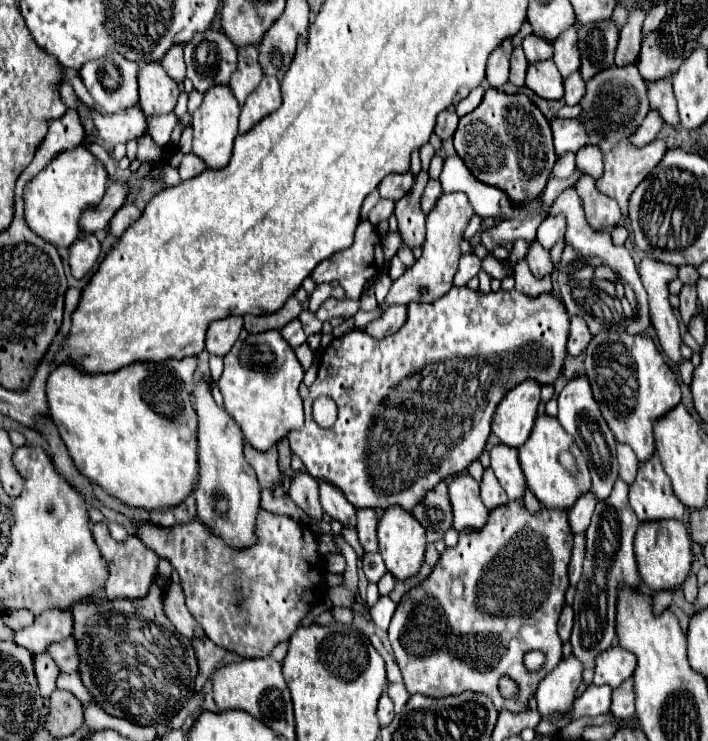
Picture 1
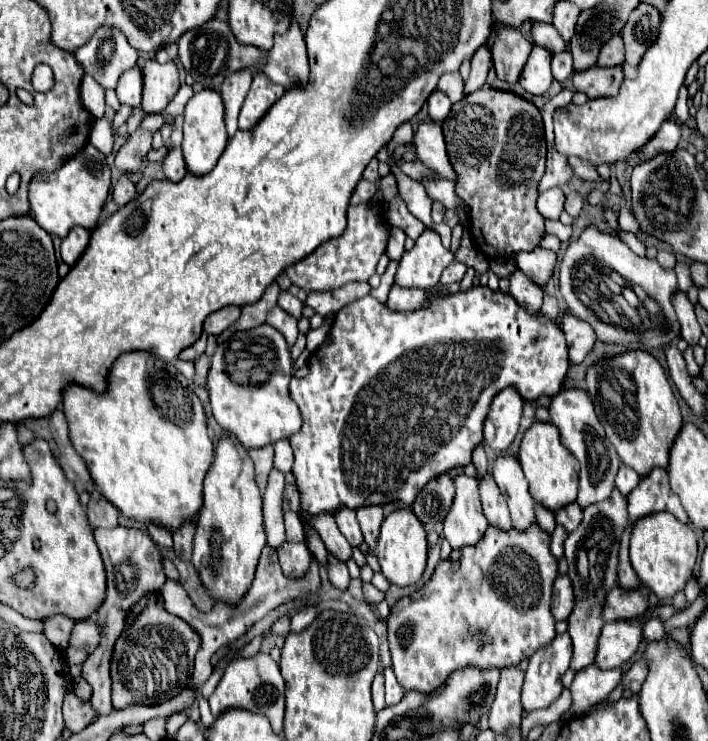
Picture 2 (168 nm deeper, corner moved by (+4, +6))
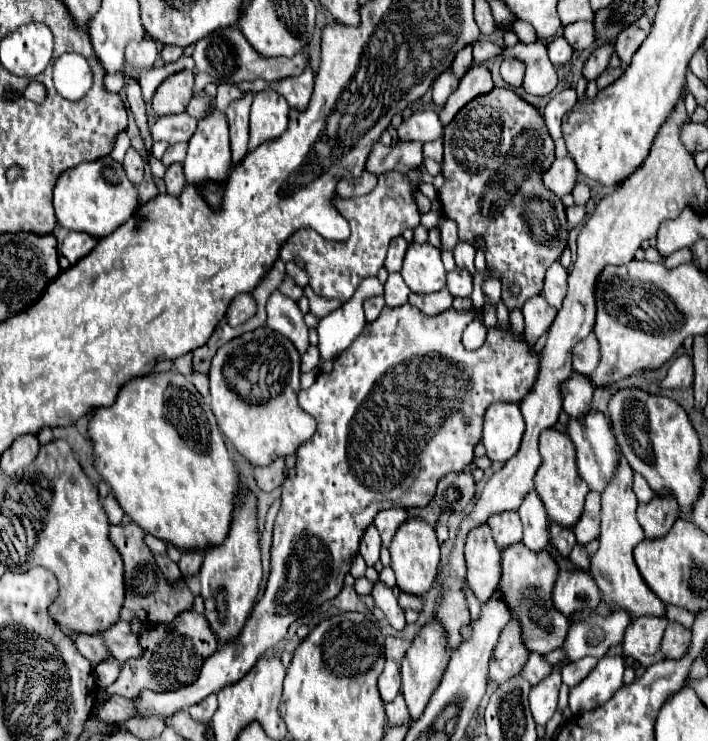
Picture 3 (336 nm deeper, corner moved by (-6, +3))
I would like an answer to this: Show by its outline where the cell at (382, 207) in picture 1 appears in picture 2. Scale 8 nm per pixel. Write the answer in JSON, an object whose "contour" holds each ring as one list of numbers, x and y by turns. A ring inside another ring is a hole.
{"contour":[[360,179,360,183,352,191,350,203,352,205,356,205,356,203,368,203,374,197,374,193,376,193,376,183,366,181,366,179]]}

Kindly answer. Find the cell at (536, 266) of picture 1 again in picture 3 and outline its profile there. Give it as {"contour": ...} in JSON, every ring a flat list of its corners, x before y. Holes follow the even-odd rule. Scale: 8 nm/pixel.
{"contour":[[554,262,546,270,546,280,542,288,542,296,550,302,550,306,560,308,566,294,566,268,560,262]]}

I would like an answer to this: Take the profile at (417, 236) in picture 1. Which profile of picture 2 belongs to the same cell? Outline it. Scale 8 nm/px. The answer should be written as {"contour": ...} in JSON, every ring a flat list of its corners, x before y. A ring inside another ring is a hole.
{"contour":[[392,227,390,239,388,239,388,249,386,249,386,255,392,261,398,261,402,257,402,253,404,253,404,239,406,239,406,235,402,233,402,229]]}

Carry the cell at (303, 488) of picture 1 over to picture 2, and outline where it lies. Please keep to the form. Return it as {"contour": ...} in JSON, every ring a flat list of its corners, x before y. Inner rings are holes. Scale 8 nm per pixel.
{"contour":[[332,561,332,563,328,565,328,575,330,575,332,585,338,587,338,589,346,589,348,583,350,583,348,567,346,567,346,563,342,563,342,561]]}

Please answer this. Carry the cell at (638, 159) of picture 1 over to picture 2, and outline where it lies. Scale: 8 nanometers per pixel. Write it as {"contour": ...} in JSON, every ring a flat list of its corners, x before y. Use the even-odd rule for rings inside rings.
{"contour":[[668,119,668,121,664,121,664,125,656,133,656,137,652,137,652,141,648,141,648,145,644,145,644,149,638,155,652,159,660,153,672,153,678,147,678,141,680,141,680,125,672,119]]}

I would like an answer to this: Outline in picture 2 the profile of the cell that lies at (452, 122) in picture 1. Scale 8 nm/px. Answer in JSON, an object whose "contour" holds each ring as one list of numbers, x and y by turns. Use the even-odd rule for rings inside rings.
{"contour":[[436,89,436,91,428,97,426,105,428,105,428,115,430,115,430,119,432,119,432,121,438,121,438,123,444,121,444,117,450,113,450,107,452,107,448,95,442,93,440,89]]}

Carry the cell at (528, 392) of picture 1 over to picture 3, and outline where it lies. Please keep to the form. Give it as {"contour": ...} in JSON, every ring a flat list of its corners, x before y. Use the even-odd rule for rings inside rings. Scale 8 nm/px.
{"contour":[[498,402,486,410,482,444,492,462,508,462,520,448,524,432,522,412,516,402]]}

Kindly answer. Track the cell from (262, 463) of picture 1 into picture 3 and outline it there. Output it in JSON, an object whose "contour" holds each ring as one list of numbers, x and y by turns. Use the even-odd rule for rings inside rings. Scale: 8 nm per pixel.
{"contour":[[278,458,270,466,254,466,254,480,260,490,272,492,276,486,284,482,282,472,284,472,284,458]]}

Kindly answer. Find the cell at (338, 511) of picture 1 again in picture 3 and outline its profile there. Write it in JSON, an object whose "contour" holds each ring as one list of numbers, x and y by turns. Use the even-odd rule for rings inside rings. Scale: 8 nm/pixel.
{"contour":[[374,526,366,528,366,532,362,534,362,540,360,540,360,554,364,556,366,564,368,566,374,566,374,562,378,560,380,556,380,536,378,536,378,530]]}

